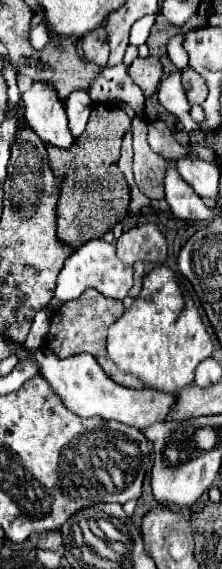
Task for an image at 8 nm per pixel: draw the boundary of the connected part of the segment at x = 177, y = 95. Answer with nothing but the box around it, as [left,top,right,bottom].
[159,74,199,134]

